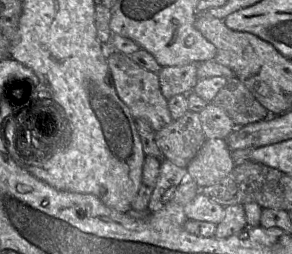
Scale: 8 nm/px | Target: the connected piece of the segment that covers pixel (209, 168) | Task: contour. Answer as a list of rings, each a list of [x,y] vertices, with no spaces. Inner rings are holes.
[[[206,139],[197,155],[186,167],[187,179],[193,180],[201,189],[220,182],[234,169],[235,164],[232,151],[228,148],[224,139]]]

